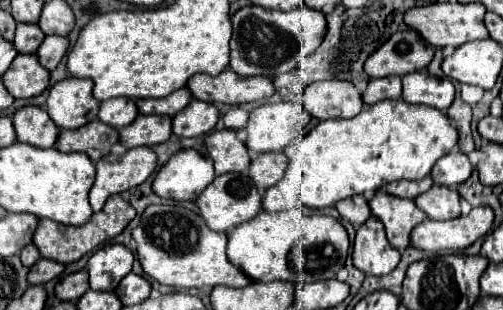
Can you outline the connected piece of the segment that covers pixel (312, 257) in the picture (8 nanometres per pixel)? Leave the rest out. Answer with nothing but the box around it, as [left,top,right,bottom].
[227,208,349,284]

